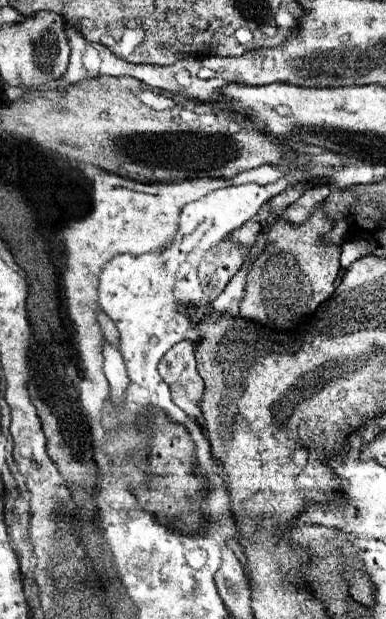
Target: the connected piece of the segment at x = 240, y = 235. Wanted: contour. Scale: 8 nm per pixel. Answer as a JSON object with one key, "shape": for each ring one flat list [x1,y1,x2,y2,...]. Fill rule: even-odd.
{"shape":[[249,220,249,222,247,222,247,224,243,224,239,230,235,230,235,232,233,232,233,238,237,238,239,242,243,240,243,244,251,246,251,244,255,242,255,238,257,238,259,234,263,234,263,232,265,232,265,226,259,226,257,222]]}

